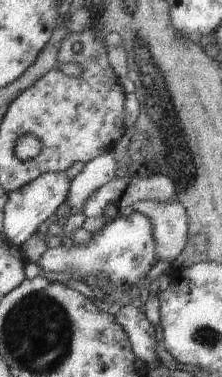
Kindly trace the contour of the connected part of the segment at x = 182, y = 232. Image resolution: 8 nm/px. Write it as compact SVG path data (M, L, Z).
M177 199L172 202L143 200L134 203L133 209L152 219L157 257L173 264L189 243L188 209Z

